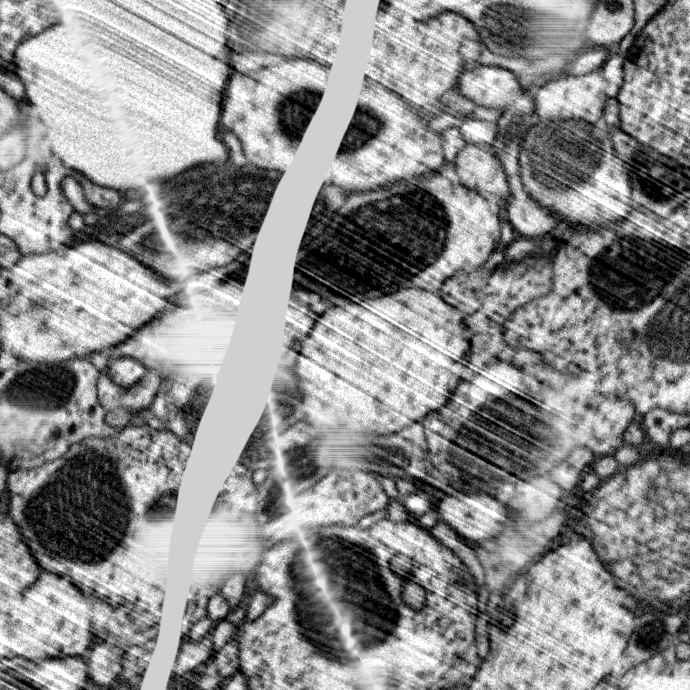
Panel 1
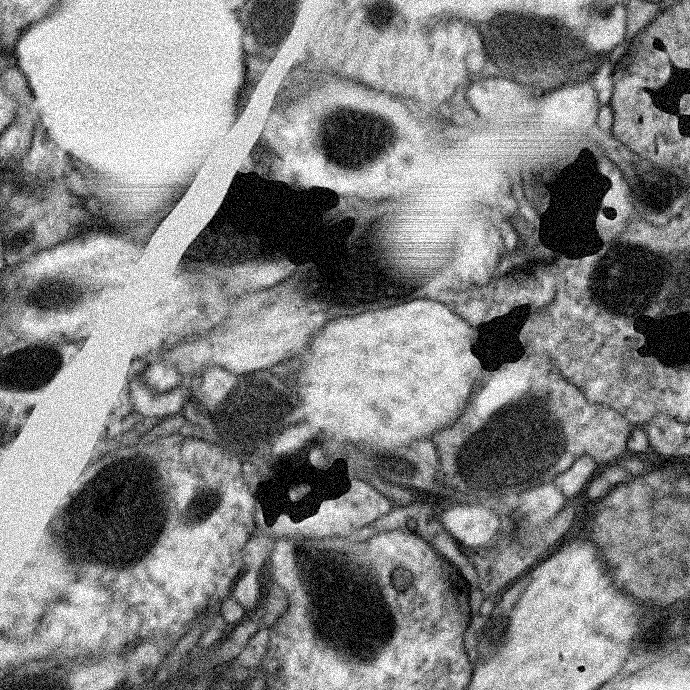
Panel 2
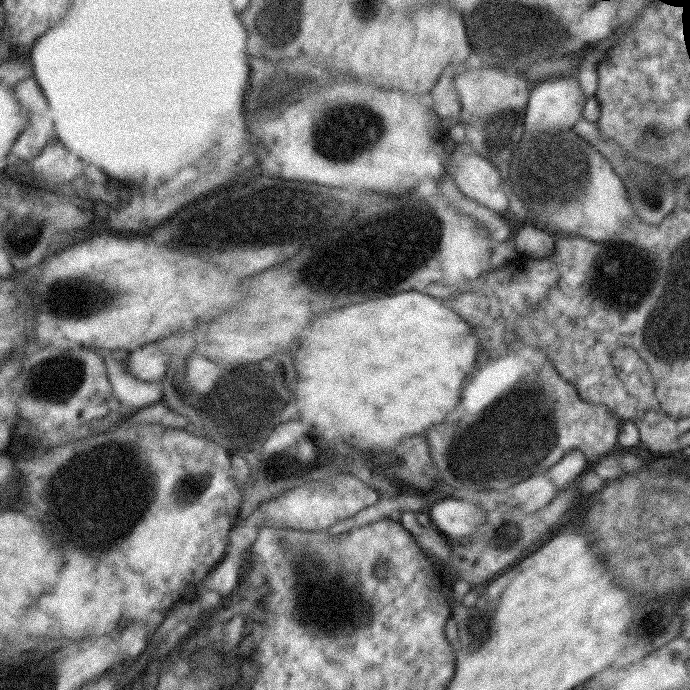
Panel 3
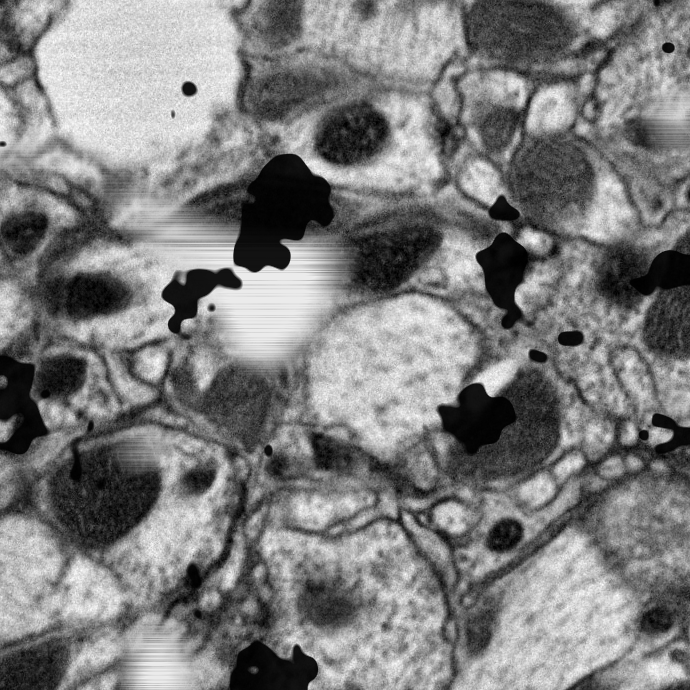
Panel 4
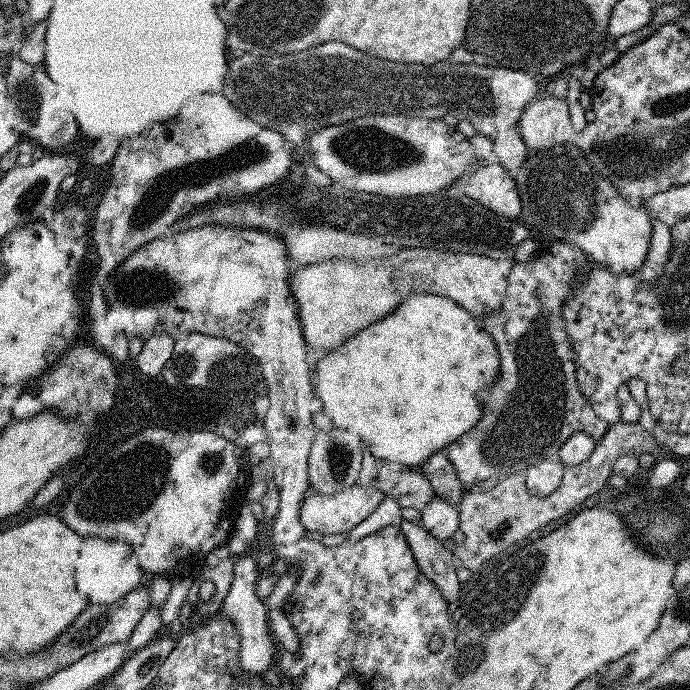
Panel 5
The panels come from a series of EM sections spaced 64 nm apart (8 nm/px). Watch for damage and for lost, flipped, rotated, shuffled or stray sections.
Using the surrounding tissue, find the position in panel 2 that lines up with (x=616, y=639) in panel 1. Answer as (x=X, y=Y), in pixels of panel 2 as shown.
(x=612, y=647)

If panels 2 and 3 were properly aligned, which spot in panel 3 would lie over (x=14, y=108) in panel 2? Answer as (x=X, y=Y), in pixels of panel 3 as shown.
(x=28, y=116)

